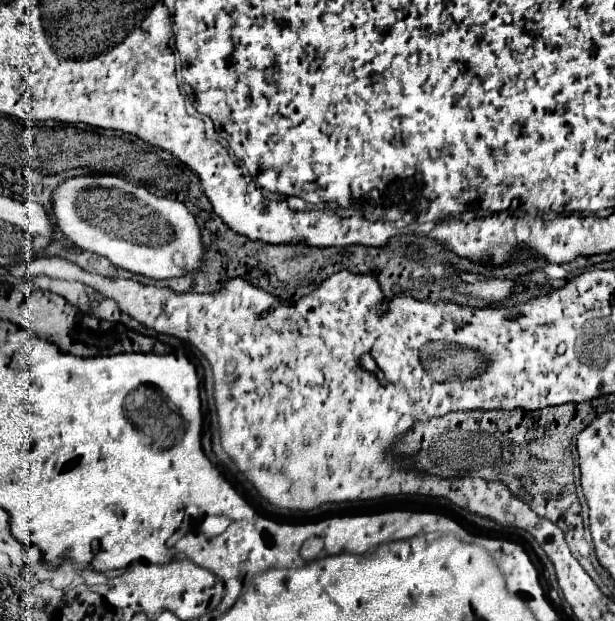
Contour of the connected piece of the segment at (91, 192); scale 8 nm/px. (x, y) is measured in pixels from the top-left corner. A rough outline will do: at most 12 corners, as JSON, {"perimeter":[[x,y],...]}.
{"perimeter":[[120,176],[52,192],[78,248],[154,280],[200,266],[196,218]]}

